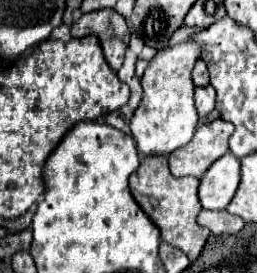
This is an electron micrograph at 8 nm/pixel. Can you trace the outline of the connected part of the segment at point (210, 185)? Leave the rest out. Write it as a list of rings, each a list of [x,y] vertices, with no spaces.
[[[234,154],[218,158],[200,178],[200,204],[206,210],[224,210],[240,184],[240,160]]]

